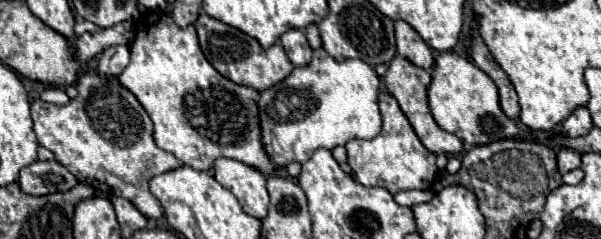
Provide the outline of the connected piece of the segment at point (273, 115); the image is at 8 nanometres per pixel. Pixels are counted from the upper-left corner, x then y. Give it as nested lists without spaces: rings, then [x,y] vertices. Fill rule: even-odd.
[[[324,48],[314,50],[308,66],[294,68],[276,88],[260,92],[260,124],[264,148],[278,166],[308,160],[314,150],[344,146],[352,138],[370,140],[382,130],[378,110],[380,78],[362,60],[336,62]]]

